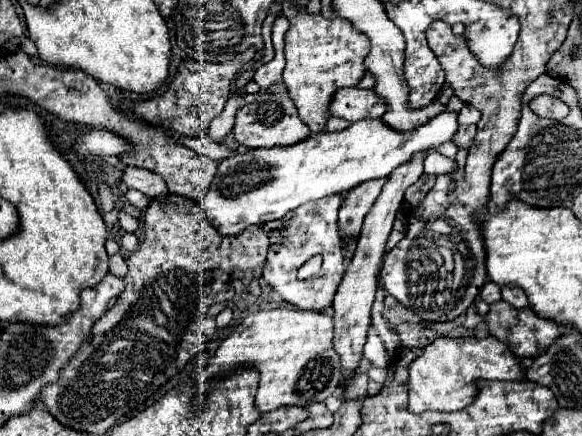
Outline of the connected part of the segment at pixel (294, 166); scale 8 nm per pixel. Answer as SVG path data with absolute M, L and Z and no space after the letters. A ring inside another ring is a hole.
M442 112L414 132L396 132L382 120L360 120L342 132L310 134L304 142L286 148L240 148L218 166L218 174L202 198L204 218L222 236L236 236L252 224L284 218L298 206L330 194L342 194L354 186L388 176L396 166L410 160L414 152L436 148L458 130L456 112ZM250 170L268 170L266 178L252 178Z

